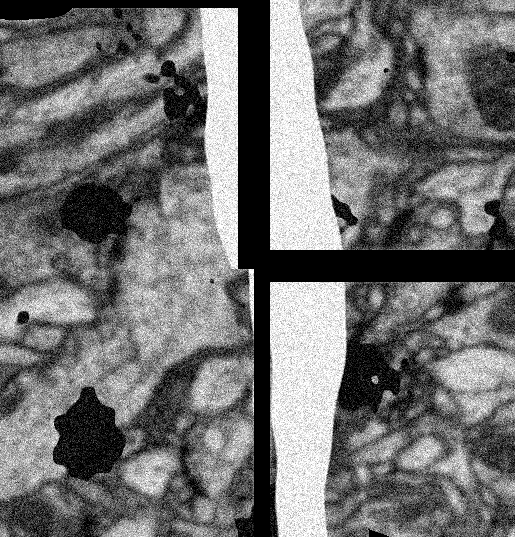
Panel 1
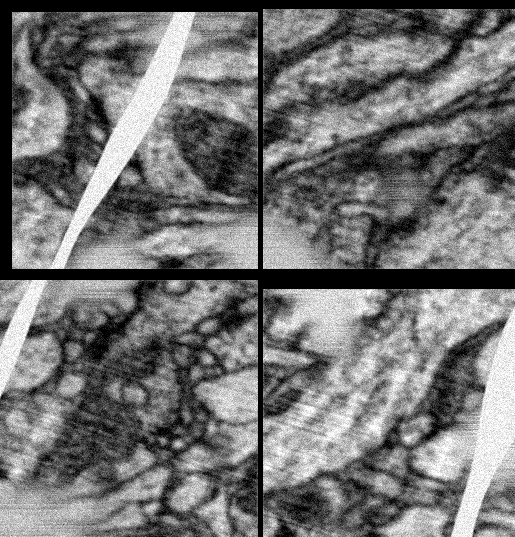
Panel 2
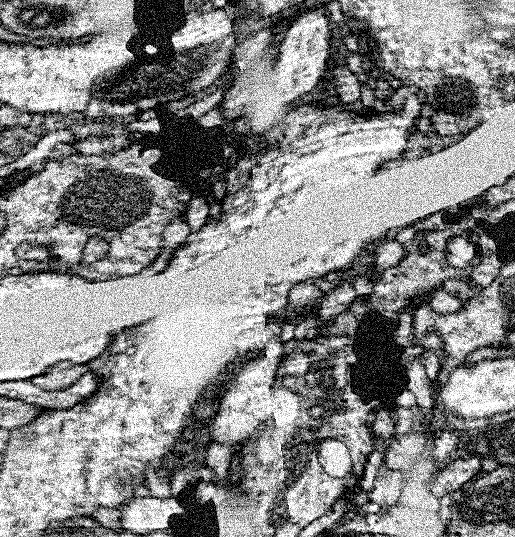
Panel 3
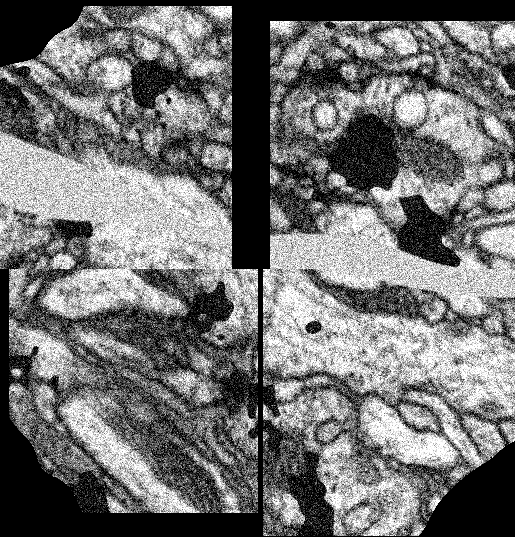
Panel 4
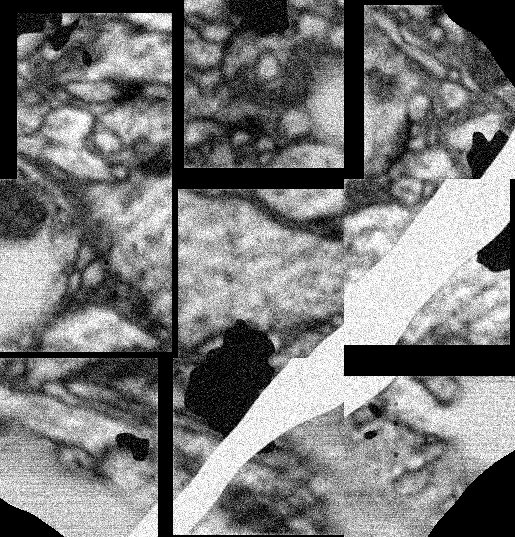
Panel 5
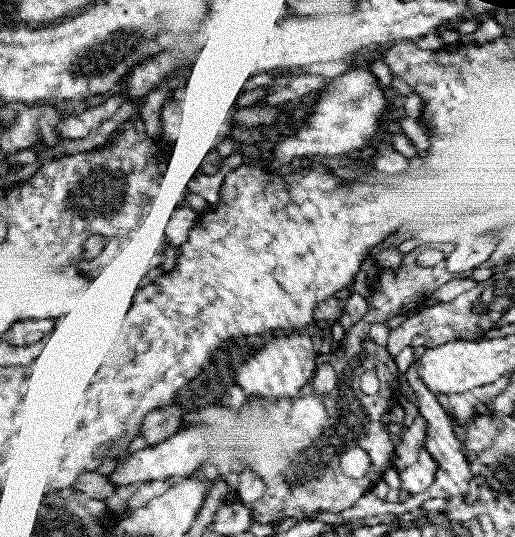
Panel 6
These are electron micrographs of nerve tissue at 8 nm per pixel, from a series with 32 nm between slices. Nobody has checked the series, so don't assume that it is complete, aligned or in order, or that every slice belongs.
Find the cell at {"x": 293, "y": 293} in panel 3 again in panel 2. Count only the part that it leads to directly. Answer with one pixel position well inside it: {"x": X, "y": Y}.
{"x": 87, "y": 318}

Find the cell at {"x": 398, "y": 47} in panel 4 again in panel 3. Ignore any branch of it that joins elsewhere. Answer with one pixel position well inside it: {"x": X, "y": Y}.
{"x": 389, "y": 486}

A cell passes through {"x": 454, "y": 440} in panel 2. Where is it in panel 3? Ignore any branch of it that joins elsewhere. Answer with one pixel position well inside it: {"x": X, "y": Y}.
{"x": 150, "y": 515}

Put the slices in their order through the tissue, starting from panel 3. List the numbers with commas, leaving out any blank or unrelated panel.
3, 4, 6, 5, 1, 2

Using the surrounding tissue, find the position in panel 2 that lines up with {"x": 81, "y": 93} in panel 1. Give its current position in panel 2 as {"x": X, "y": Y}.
{"x": 335, "y": 60}

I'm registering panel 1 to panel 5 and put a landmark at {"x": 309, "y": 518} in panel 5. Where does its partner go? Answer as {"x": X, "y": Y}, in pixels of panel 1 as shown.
{"x": 42, "y": 153}

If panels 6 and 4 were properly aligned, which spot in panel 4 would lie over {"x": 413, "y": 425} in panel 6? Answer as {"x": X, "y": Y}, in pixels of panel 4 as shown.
{"x": 350, "y": 51}

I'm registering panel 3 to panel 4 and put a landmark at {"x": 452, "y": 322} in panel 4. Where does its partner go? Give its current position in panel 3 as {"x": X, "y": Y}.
{"x": 135, "y": 487}

